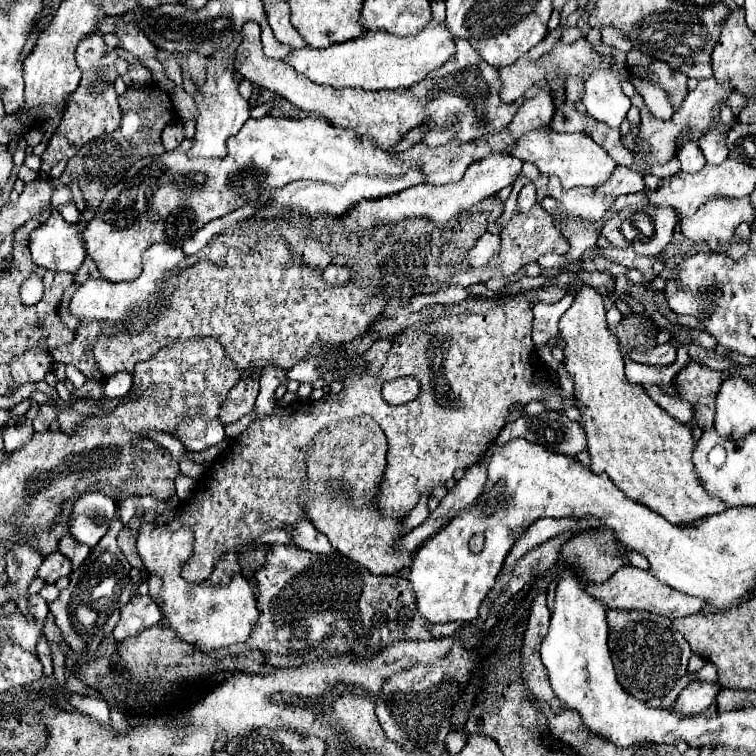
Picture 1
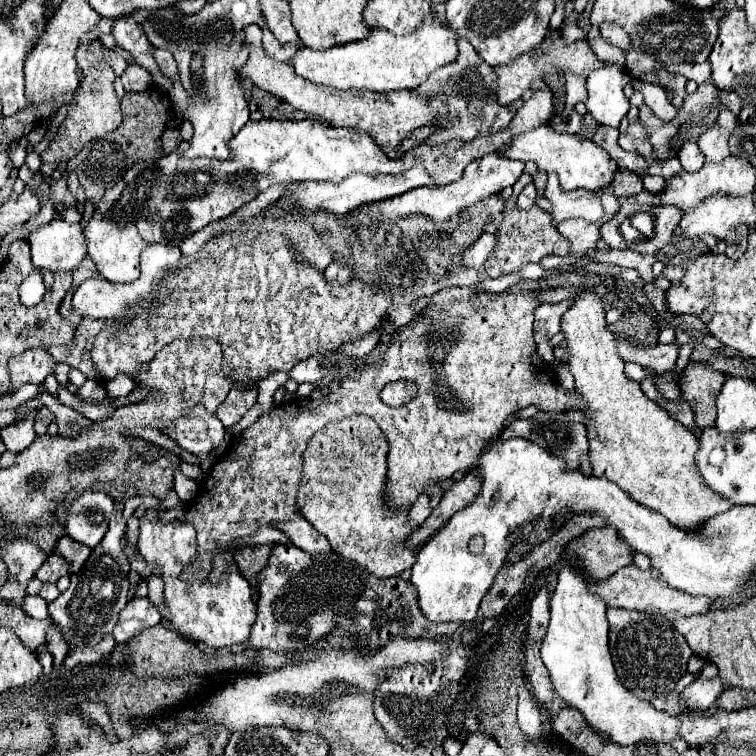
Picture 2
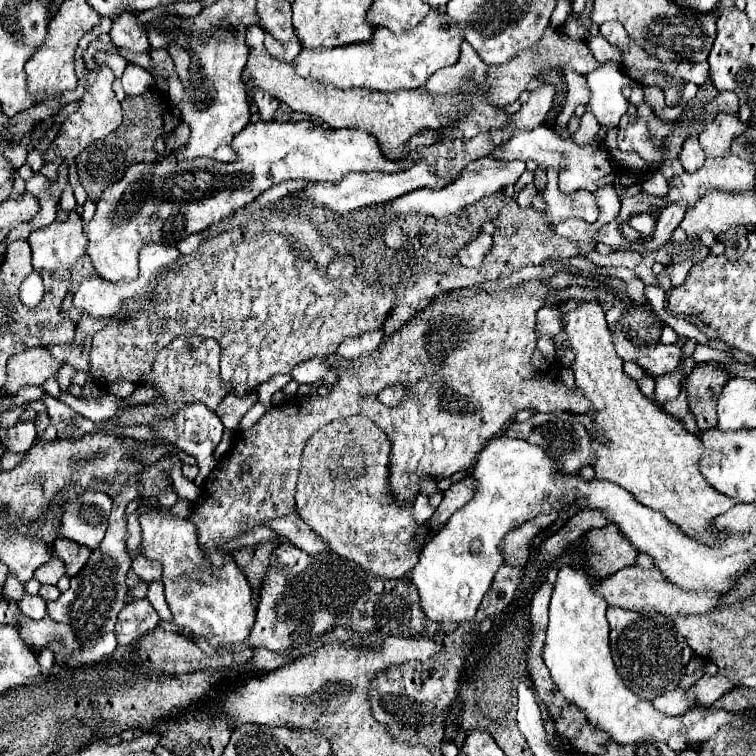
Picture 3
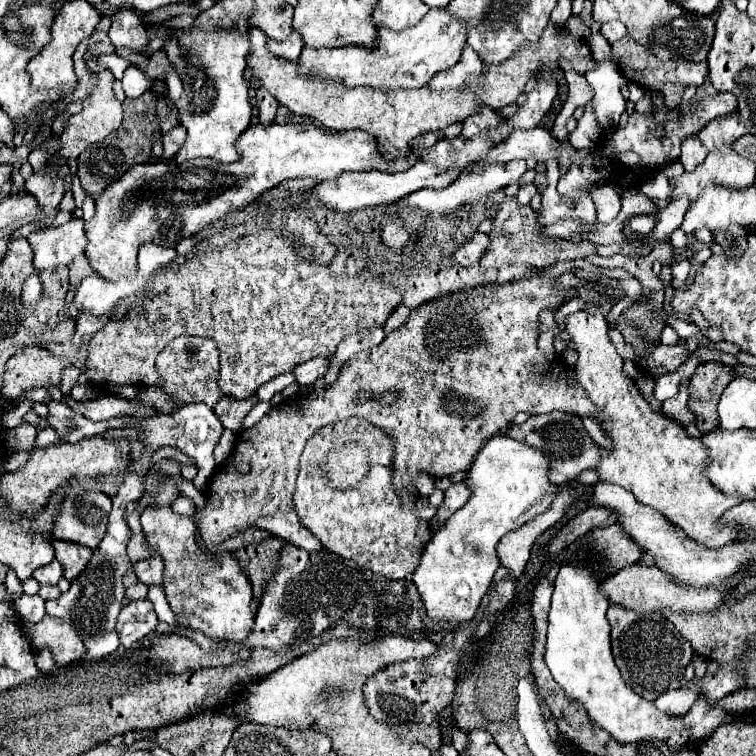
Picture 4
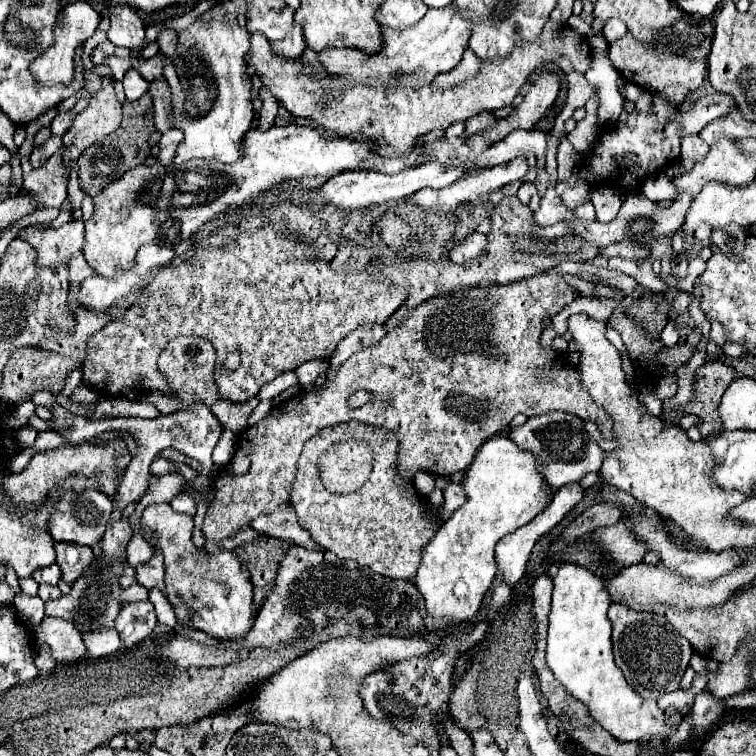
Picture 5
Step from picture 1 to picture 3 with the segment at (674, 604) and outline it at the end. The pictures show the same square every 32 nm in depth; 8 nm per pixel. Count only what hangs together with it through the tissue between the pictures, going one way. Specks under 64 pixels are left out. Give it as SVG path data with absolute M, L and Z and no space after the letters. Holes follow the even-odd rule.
M636 564L622 568L616 574L608 576L600 582L594 582L594 590L600 596L604 596L608 606L618 606L618 608L634 610L634 612L660 612L664 616L688 616L688 614L710 612L718 602L718 598L714 594L694 594L688 590L676 588L676 586L668 584L668 580L656 568L642 570Z

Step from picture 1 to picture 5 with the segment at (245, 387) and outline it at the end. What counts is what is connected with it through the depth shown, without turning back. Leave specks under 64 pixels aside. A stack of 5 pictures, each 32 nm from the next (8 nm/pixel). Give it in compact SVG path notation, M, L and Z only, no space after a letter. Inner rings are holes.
M258 398L254 400L246 400L242 404L234 404L230 400L218 400L214 406L210 406L210 412L222 422L224 428L232 430L234 434L240 434L242 430L246 430L246 420L250 416L250 412L258 406Z

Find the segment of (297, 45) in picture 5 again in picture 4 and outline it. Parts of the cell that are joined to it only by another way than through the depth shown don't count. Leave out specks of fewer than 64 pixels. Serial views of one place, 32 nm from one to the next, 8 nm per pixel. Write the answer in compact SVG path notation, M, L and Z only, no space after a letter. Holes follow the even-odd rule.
M294 30L294 34L286 40L286 42L276 42L276 40L266 40L266 46L268 50L278 56L278 58L284 58L284 60L296 60L304 48L304 42L300 38L300 34Z

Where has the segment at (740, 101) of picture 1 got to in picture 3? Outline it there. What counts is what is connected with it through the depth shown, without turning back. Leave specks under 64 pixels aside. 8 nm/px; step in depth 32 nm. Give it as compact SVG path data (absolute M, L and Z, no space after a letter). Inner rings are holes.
M720 92L706 108L708 114L718 114L718 112L730 112L730 114L736 114L740 108L738 104L738 96L734 92Z

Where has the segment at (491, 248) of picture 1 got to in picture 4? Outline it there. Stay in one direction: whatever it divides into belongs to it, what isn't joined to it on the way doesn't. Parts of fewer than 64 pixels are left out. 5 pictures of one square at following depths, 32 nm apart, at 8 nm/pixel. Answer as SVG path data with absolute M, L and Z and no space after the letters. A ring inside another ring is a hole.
M476 234L474 238L470 238L466 244L462 244L454 252L454 260L462 266L474 266L482 260L488 246L490 246L490 236L488 234Z

